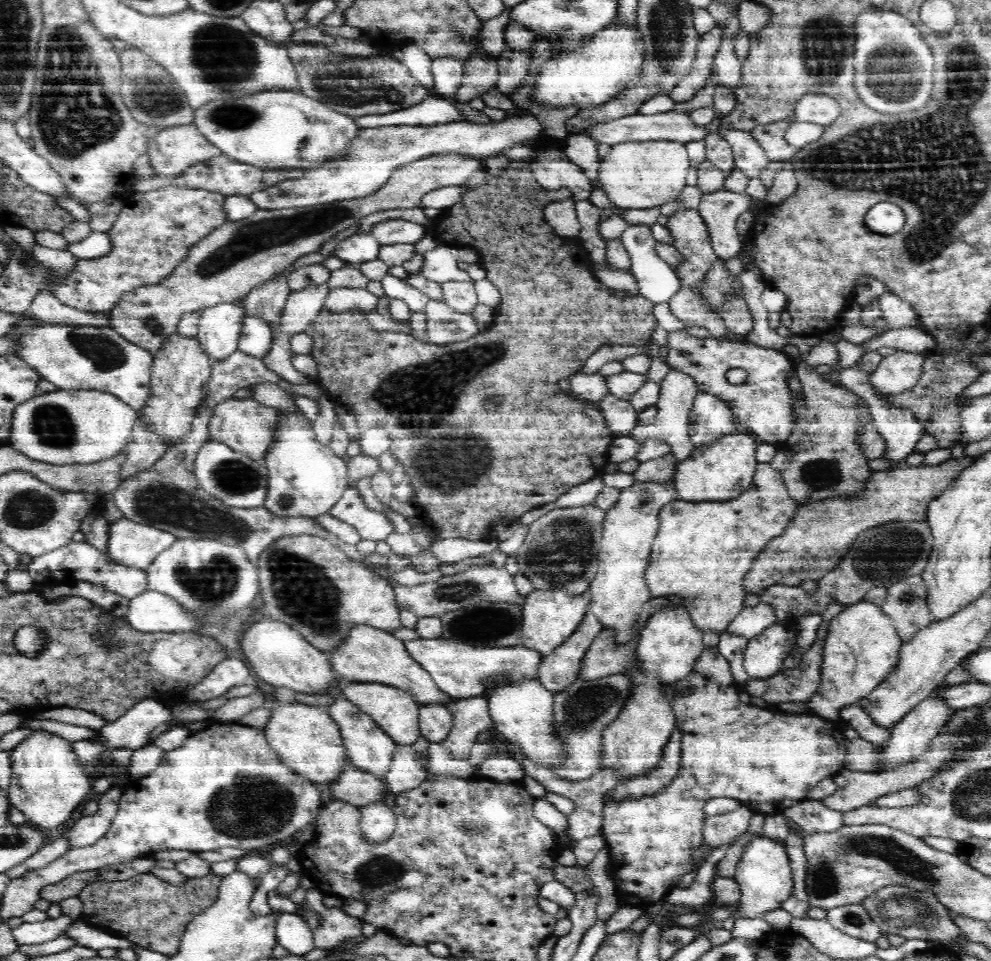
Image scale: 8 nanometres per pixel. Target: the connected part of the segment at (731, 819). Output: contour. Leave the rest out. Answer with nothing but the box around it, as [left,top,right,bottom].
[702,806,753,851]

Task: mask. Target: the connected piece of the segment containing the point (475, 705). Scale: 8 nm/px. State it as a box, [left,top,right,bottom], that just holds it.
[441,697,501,759]

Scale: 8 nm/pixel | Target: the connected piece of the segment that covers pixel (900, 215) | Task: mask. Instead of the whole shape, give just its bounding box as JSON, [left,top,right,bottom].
[865,202,905,234]

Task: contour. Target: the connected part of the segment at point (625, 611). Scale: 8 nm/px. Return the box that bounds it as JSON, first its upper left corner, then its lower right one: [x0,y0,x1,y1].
[587,479,678,640]

